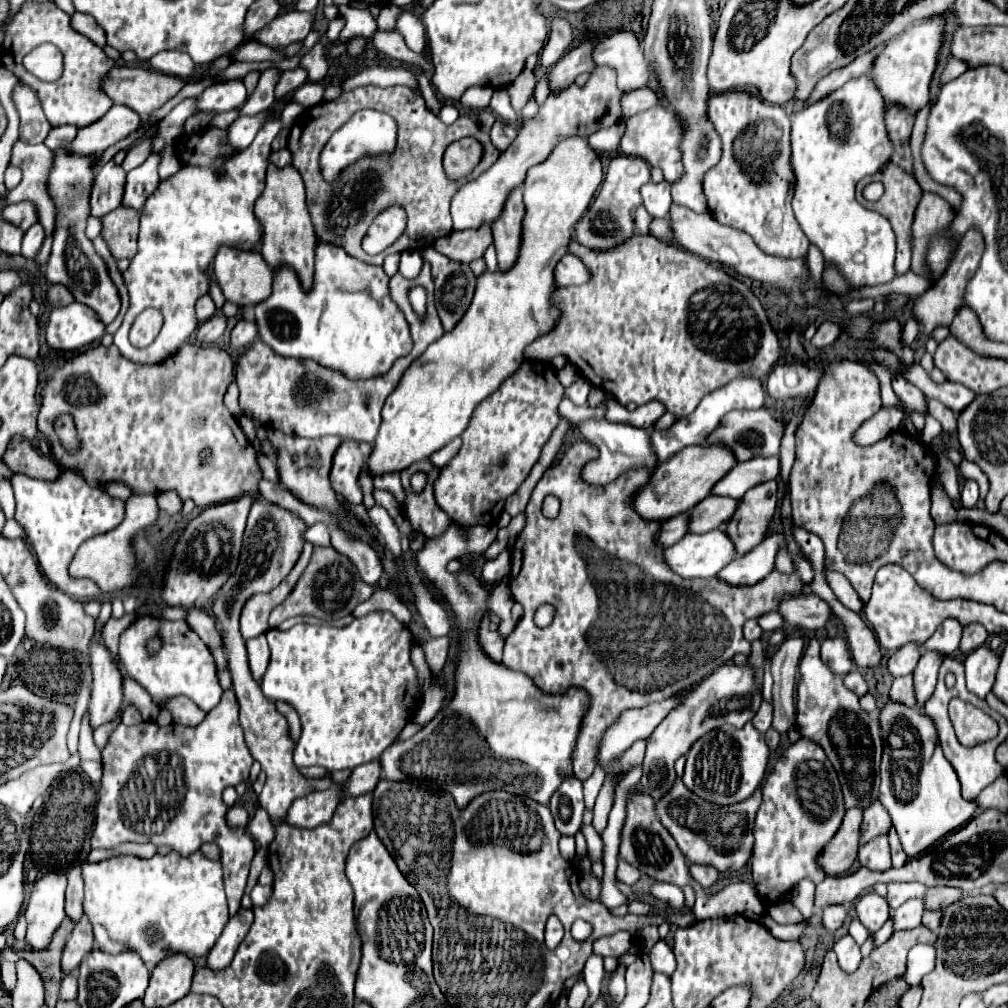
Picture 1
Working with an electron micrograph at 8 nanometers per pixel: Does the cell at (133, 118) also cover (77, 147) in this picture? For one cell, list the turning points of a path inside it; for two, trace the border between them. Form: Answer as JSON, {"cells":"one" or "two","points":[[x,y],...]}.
{"cells":"one","points":[[121,123],[95,144]]}

